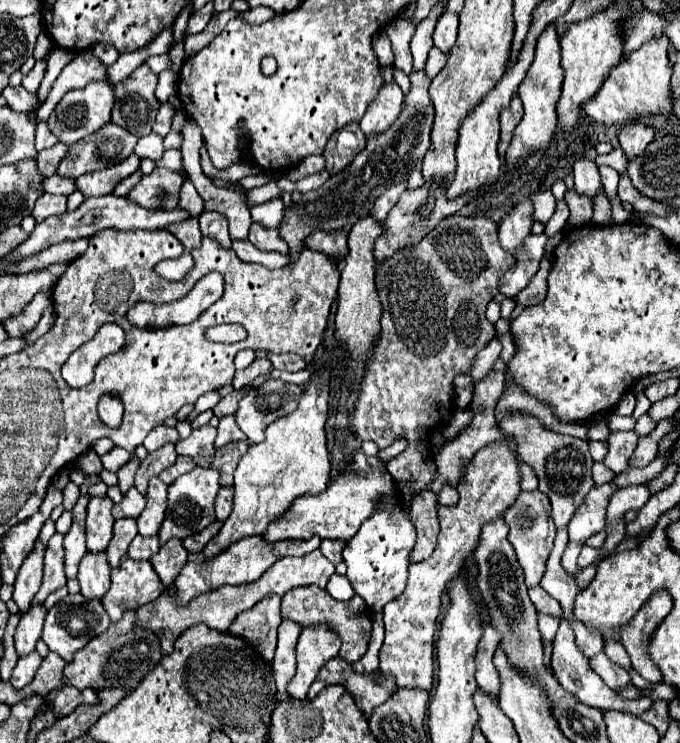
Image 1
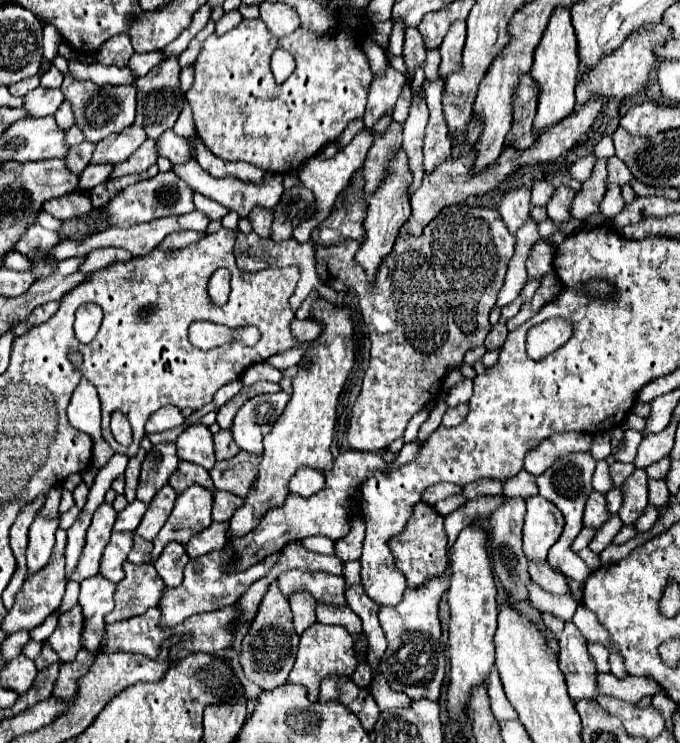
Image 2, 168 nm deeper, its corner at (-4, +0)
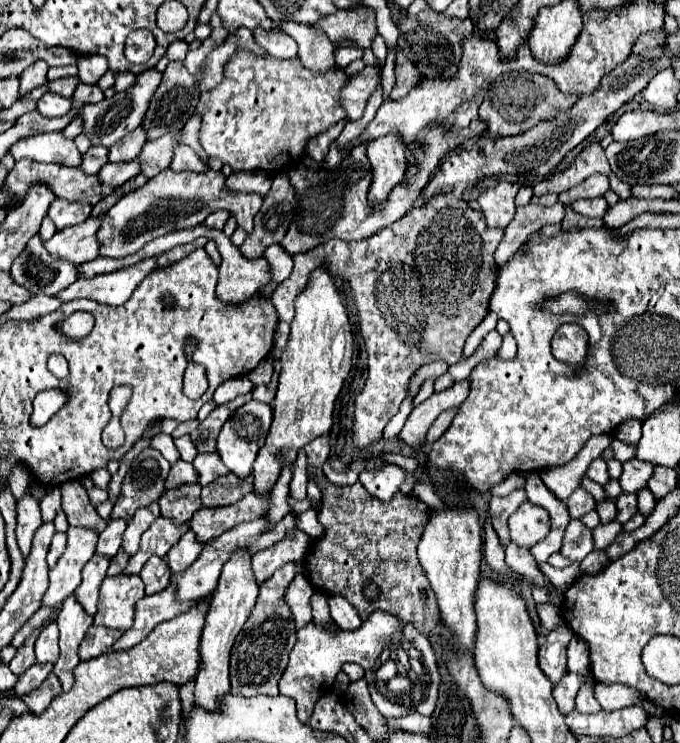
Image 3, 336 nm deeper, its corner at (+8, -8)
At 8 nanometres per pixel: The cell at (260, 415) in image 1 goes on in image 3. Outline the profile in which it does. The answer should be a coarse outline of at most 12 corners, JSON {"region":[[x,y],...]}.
{"region":[[250,401],[218,435],[218,453],[238,477],[252,471],[272,407]]}

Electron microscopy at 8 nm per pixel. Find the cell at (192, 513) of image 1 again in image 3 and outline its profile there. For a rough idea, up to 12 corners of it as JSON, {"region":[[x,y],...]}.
{"region":[[158,517],[142,535],[124,573],[140,573],[152,555],[164,557],[190,523]]}

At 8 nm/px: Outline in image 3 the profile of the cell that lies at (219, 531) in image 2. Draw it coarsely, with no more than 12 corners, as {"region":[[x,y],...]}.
{"region":[[188,531],[168,553],[174,573],[188,569],[202,553],[202,543]]}

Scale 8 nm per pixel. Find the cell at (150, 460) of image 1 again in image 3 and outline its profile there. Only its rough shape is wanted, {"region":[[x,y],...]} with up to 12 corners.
{"region":[[152,447],[134,461],[112,517],[158,501],[170,463]]}

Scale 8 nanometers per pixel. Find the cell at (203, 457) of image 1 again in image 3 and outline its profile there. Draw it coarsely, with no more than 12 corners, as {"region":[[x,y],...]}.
{"region":[[182,459],[172,465],[166,489],[198,483],[198,471]]}

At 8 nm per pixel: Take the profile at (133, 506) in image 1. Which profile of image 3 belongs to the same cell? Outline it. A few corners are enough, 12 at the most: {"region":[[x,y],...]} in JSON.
{"region":[[110,519],[96,553],[114,557],[122,545],[126,521]]}

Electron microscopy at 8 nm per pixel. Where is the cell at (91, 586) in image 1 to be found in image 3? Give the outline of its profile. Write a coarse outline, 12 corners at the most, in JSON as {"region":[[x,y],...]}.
{"region":[[76,595],[58,613],[60,659],[54,665],[62,689],[74,685],[78,645],[94,617]]}

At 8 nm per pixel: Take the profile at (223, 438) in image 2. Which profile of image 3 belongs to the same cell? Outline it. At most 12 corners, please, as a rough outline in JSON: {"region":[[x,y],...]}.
{"region":[[198,453],[192,463],[200,485],[228,473],[218,453]]}

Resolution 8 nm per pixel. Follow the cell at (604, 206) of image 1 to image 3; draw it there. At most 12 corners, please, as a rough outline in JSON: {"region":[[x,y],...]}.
{"region":[[566,205],[518,207],[494,255],[502,267],[544,225],[562,223]]}

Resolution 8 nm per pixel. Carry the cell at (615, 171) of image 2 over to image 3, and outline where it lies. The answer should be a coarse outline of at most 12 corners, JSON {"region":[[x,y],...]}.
{"region":[[602,173],[590,175],[584,183],[560,193],[570,205],[576,199],[602,197],[610,181]]}

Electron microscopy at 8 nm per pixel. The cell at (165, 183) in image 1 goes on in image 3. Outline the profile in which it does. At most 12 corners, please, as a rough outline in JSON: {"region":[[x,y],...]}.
{"region":[[104,215],[56,231],[44,247],[74,265],[98,257]]}

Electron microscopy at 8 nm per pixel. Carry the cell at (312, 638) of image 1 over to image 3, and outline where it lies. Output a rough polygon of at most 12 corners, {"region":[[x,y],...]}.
{"region":[[378,609],[356,631],[298,629],[280,679],[308,721],[340,667],[384,717],[432,715],[428,637]]}

